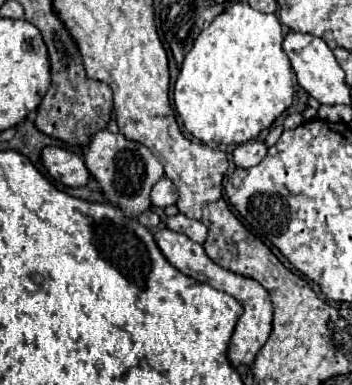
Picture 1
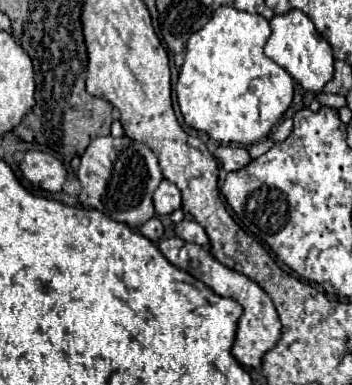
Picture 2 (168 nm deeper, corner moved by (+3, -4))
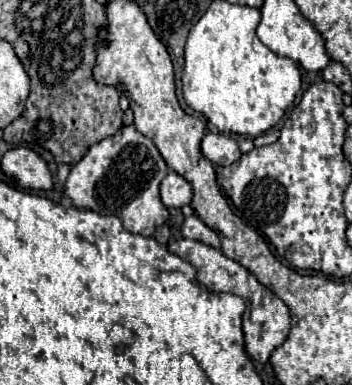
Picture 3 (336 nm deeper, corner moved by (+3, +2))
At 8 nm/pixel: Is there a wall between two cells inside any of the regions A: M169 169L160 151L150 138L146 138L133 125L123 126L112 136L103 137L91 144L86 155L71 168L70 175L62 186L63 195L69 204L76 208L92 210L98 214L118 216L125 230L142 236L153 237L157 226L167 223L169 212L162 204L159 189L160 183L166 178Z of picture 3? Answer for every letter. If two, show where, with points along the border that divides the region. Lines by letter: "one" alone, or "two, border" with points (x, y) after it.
A: one

